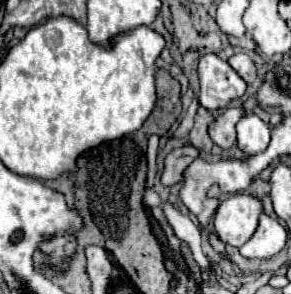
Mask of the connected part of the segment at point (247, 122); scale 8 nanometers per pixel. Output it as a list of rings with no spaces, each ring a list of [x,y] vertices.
[[[245,114],[237,124],[237,146],[247,154],[263,152],[269,144],[269,126],[255,114]]]

